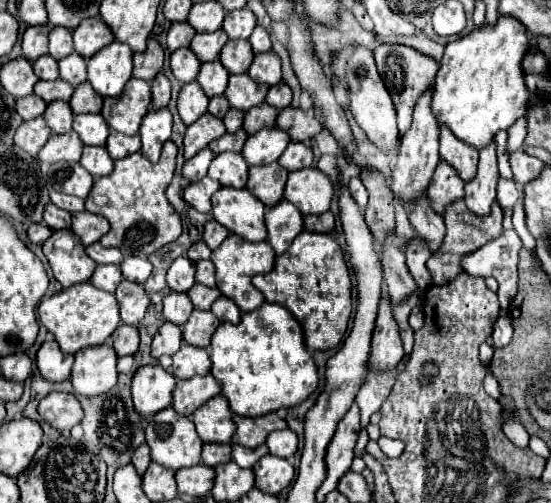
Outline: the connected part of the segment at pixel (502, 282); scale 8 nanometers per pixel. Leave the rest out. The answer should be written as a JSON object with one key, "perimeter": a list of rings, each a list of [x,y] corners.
{"perimeter":[[[513,229],[503,231],[495,241],[463,257],[463,271],[473,277],[495,277],[499,281],[499,303],[507,307],[517,293],[517,253],[521,239]]]}

